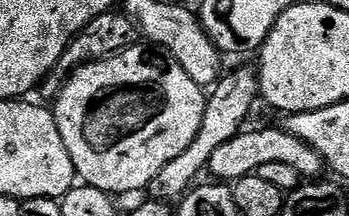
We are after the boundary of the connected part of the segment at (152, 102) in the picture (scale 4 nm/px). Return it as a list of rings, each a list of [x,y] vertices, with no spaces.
[[[138,42],[132,44],[130,48],[123,49],[122,52],[116,52],[114,56],[104,56],[102,60],[92,60],[90,64],[83,64],[76,68],[69,75],[69,79],[62,84],[60,92],[52,101],[51,111],[55,118],[55,126],[59,126],[63,146],[67,146],[67,154],[71,154],[71,162],[75,166],[80,183],[120,198],[124,192],[144,193],[148,189],[151,178],[155,178],[155,174],[159,174],[159,170],[163,170],[163,166],[167,166],[167,162],[179,158],[179,154],[183,154],[183,150],[187,150],[187,146],[191,146],[191,141],[195,138],[195,134],[199,134],[199,126],[203,122],[206,99],[206,89],[191,82],[191,74],[187,74],[187,70],[183,70],[183,66],[179,66],[179,62],[175,62],[175,58],[170,56],[164,48],[156,47],[148,42]]]

